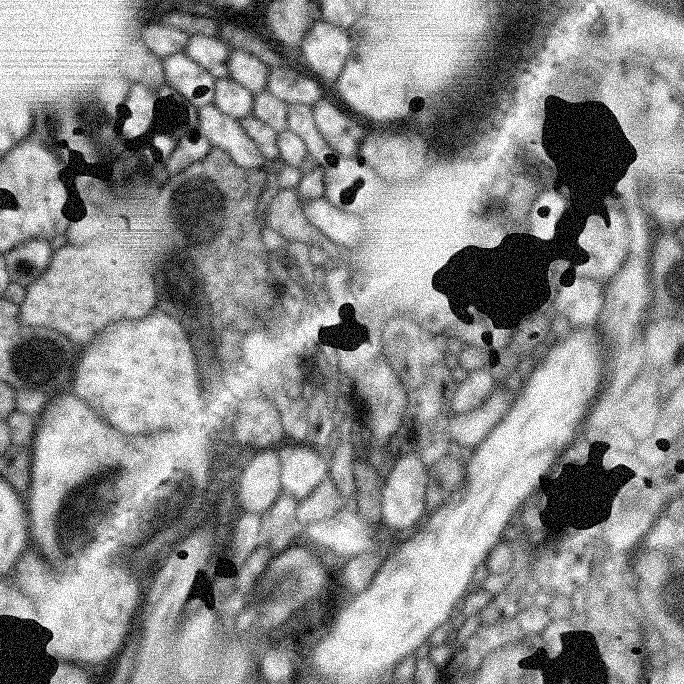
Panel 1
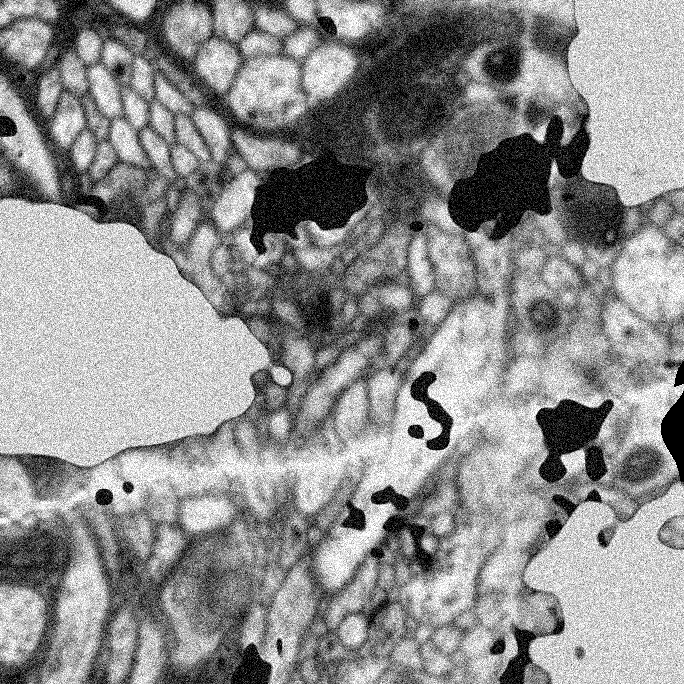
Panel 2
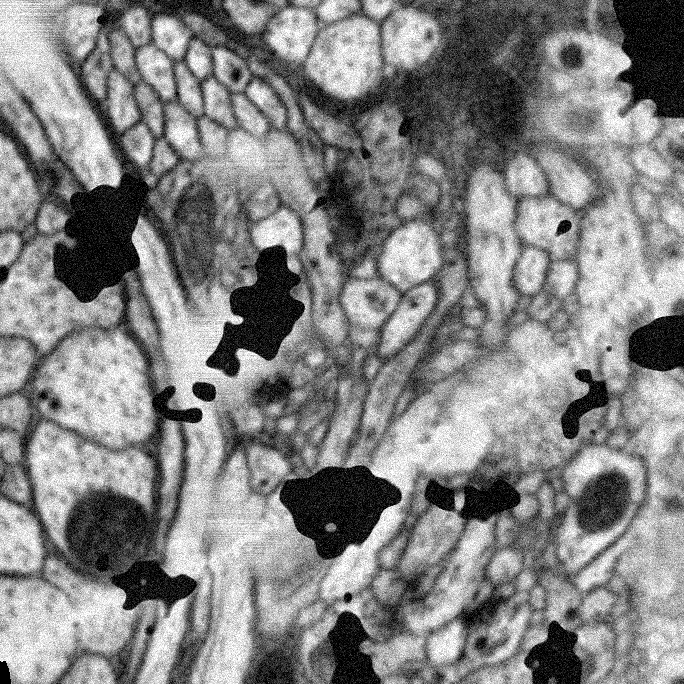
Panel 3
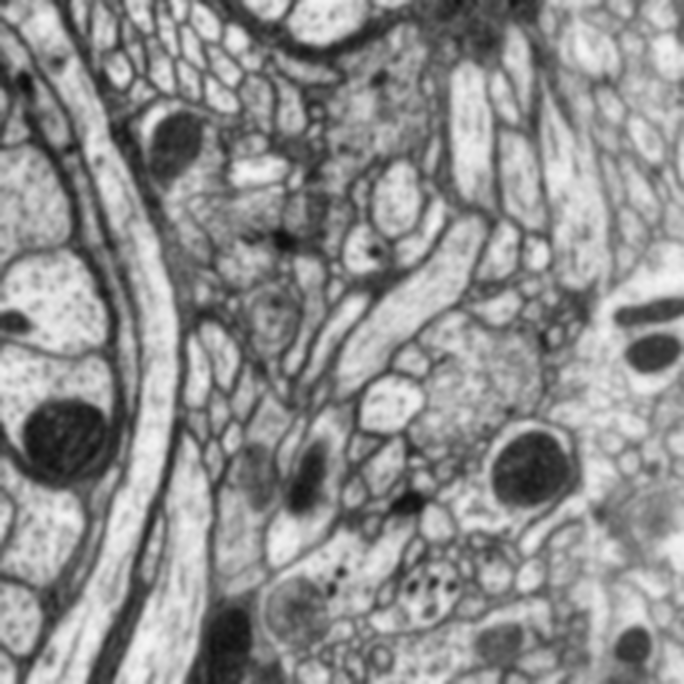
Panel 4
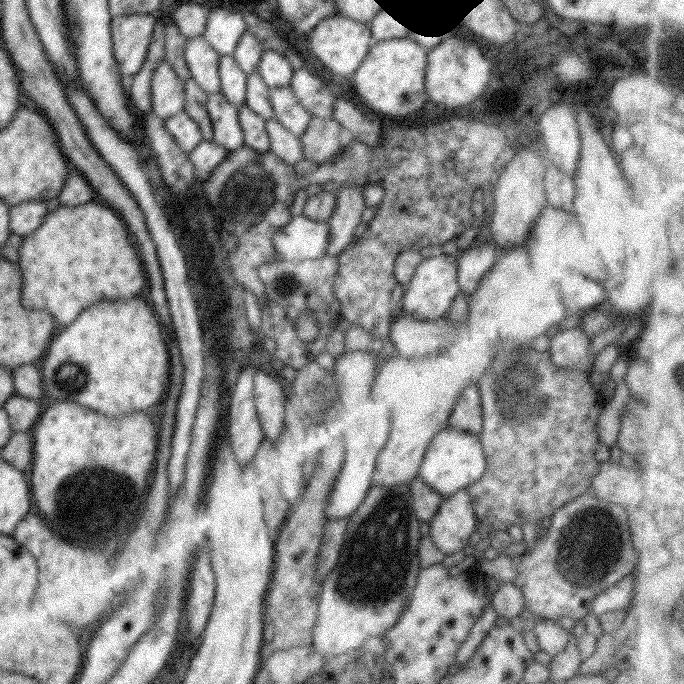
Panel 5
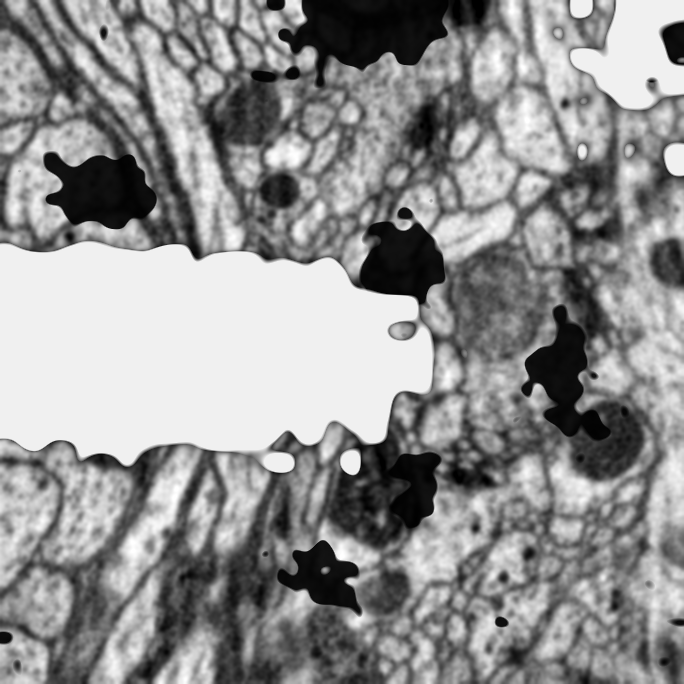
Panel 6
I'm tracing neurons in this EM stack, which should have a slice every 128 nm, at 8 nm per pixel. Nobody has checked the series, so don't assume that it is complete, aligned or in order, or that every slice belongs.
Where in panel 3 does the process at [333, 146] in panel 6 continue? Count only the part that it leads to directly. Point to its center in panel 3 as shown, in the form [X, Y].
[312, 149]

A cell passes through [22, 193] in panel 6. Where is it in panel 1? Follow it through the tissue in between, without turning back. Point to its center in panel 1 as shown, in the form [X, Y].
[91, 288]

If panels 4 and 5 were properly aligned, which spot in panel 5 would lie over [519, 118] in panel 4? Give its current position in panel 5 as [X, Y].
[578, 214]

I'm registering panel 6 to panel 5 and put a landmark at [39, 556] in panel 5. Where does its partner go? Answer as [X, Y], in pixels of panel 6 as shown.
[69, 488]

